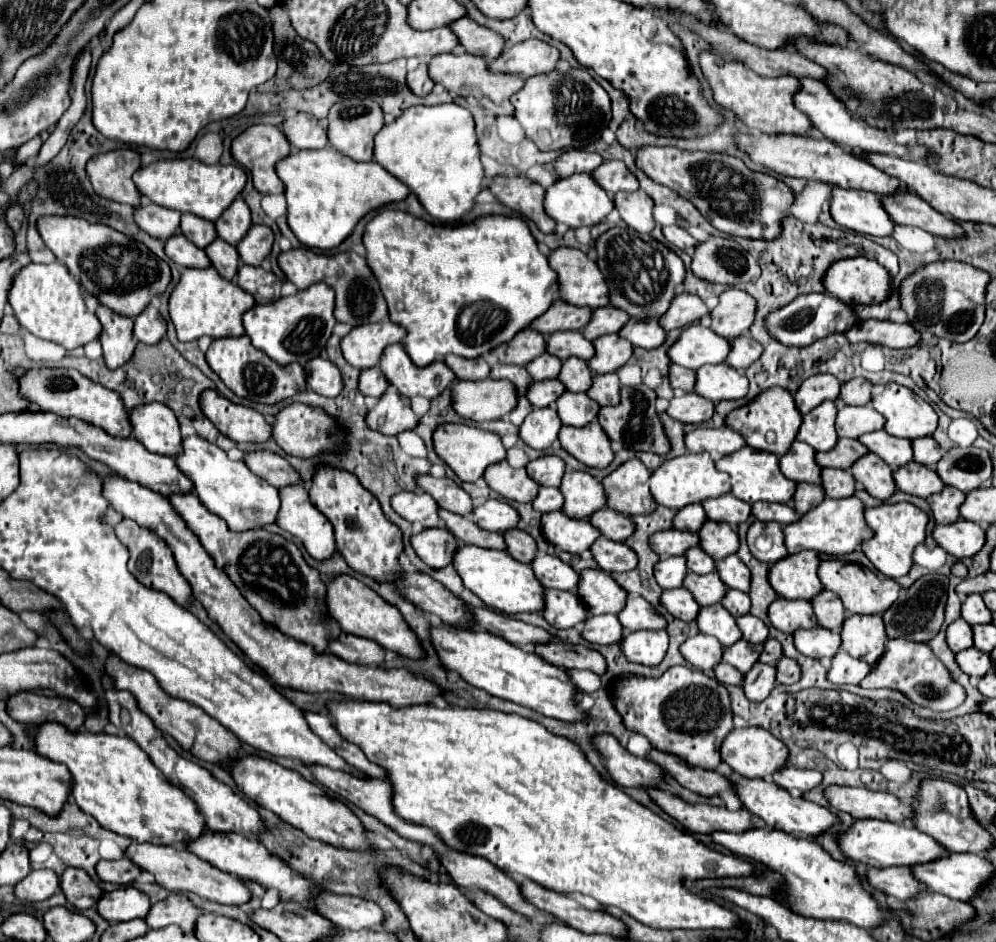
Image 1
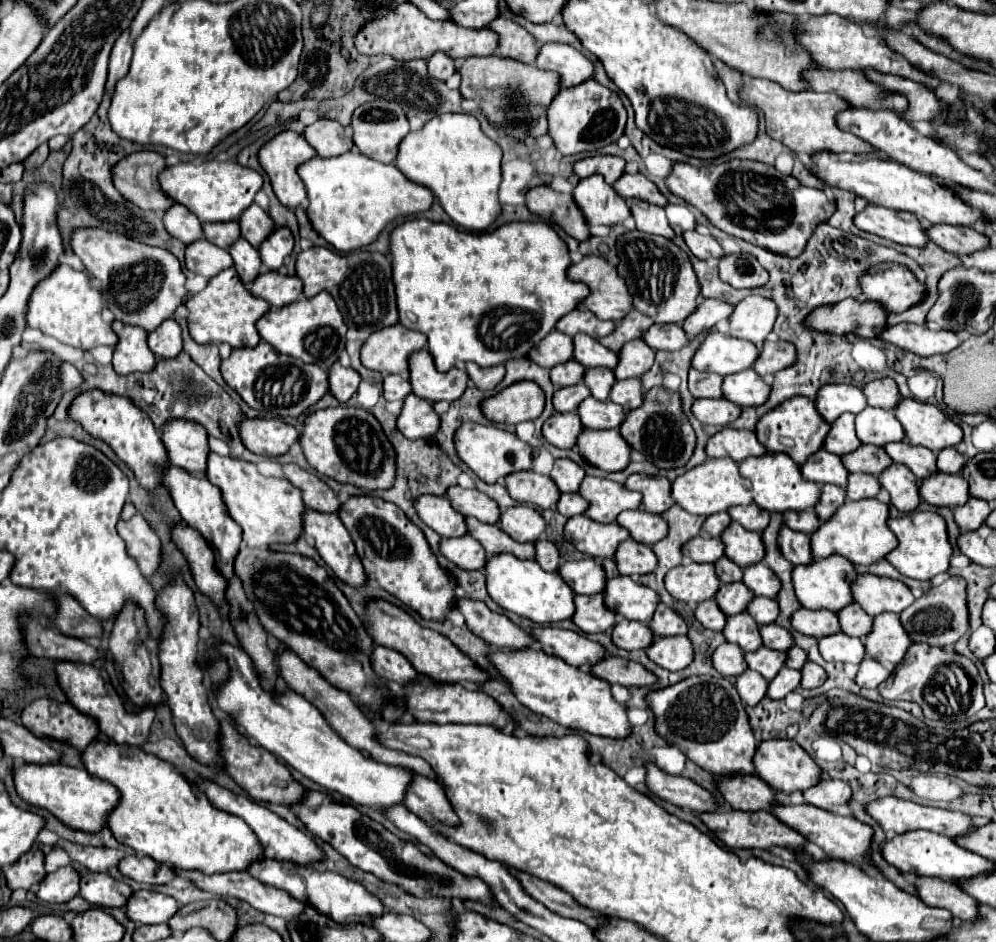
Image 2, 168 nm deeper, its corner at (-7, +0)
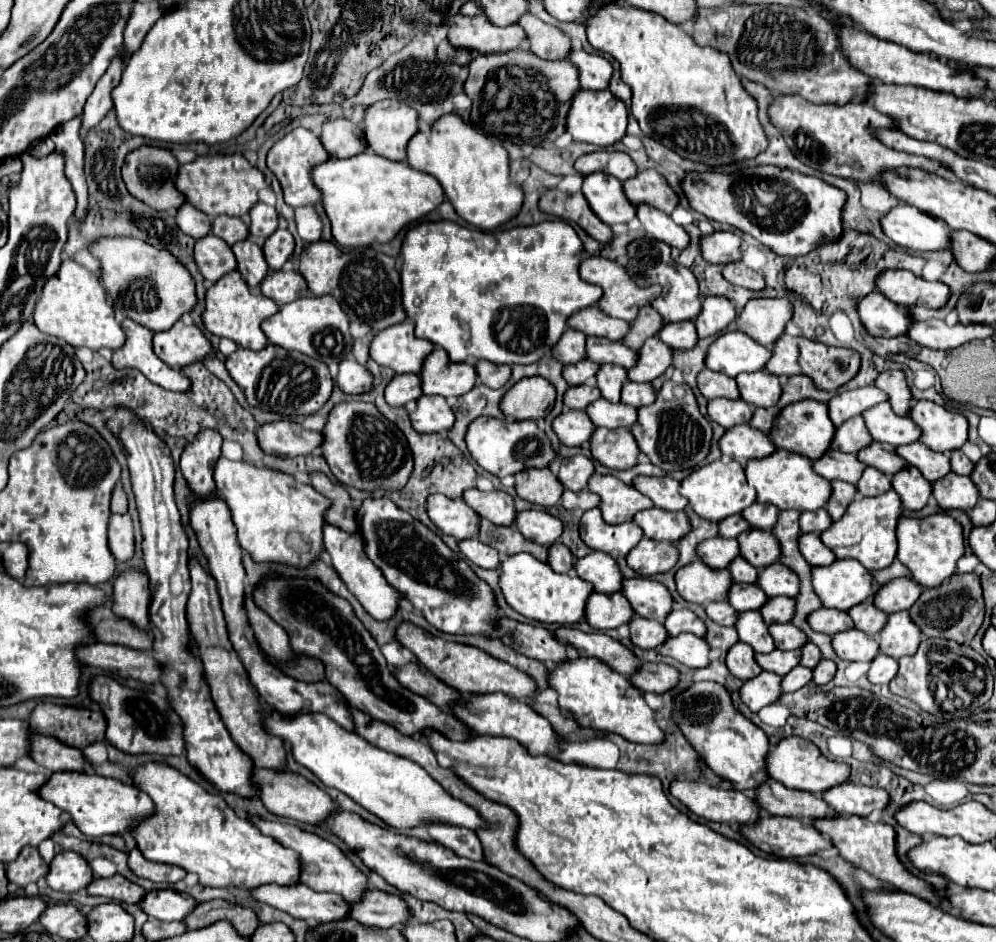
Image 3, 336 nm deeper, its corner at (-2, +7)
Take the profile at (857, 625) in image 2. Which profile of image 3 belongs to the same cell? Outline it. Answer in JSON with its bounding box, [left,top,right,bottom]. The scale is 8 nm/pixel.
[848,600,888,636]

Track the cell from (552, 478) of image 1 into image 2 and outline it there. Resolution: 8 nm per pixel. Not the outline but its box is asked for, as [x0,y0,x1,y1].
[551,459,585,493]

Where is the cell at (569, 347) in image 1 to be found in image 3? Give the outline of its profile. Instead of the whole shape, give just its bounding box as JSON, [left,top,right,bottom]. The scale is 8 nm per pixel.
[586,338,636,368]

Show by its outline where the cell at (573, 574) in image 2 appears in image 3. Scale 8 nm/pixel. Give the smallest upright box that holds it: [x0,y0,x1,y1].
[574,552,622,594]

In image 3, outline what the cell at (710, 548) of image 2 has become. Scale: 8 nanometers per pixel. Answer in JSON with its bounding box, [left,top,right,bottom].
[696,536,740,568]

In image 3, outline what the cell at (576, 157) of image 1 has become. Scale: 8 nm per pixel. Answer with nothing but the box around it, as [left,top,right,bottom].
[576,150,636,180]

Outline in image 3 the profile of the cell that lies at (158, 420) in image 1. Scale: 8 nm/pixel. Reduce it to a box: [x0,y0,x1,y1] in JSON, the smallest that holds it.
[180,430,222,494]

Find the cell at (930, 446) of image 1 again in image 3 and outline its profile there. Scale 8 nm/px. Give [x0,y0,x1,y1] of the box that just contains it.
[950,450,974,474]

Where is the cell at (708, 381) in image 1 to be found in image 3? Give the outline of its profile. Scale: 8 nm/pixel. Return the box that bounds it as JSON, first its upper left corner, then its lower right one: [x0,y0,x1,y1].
[736,370,782,408]

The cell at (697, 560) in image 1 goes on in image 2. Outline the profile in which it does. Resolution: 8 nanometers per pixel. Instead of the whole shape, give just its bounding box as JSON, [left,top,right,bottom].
[717,557,743,583]

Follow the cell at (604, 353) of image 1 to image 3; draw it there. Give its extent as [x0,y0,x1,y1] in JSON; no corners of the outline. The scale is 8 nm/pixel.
[628,336,672,382]

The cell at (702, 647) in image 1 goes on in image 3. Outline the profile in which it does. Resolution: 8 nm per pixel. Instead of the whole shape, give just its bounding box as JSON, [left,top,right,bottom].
[726,642,762,680]

